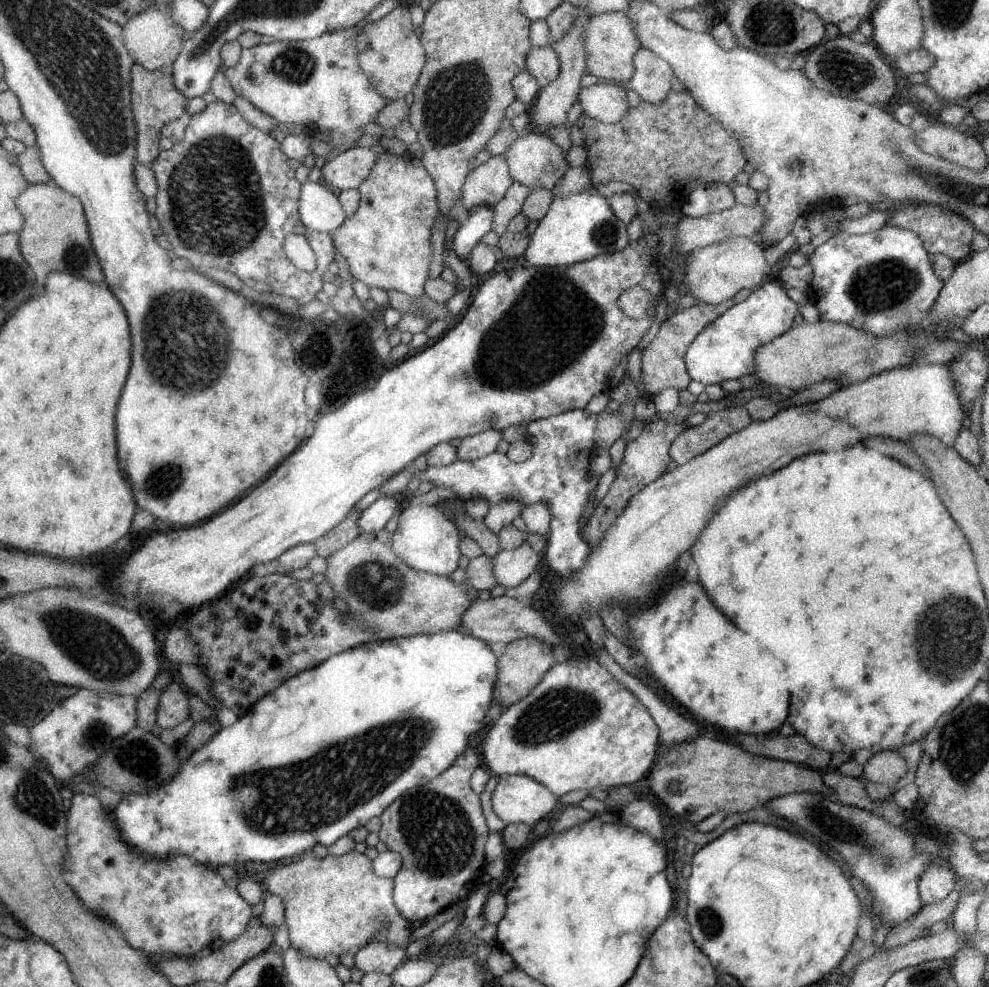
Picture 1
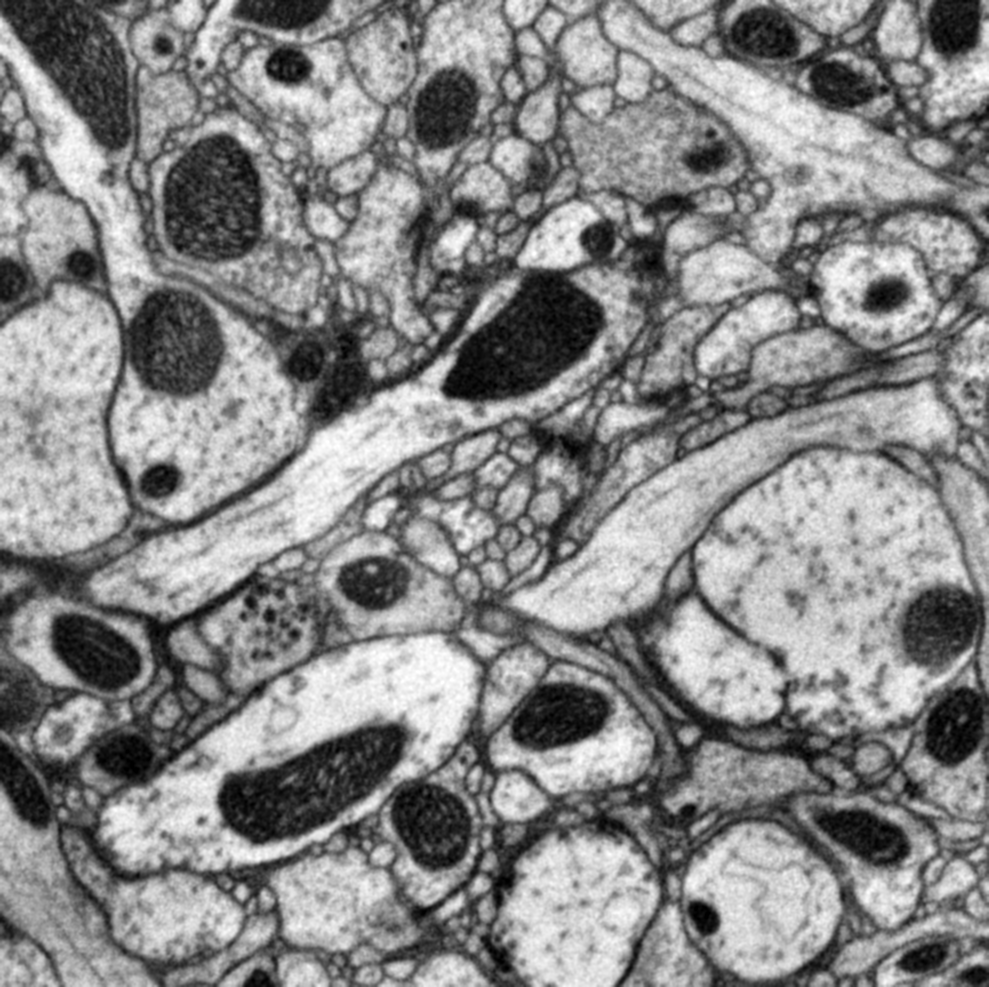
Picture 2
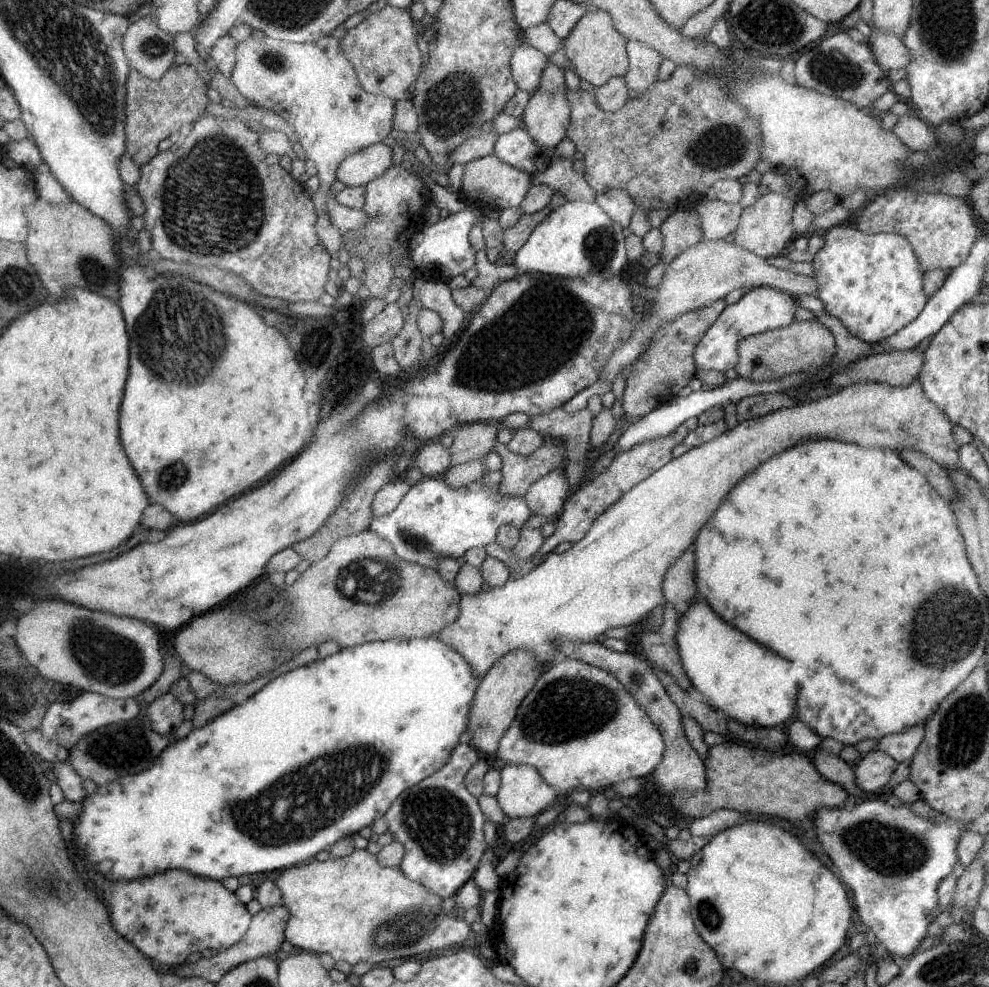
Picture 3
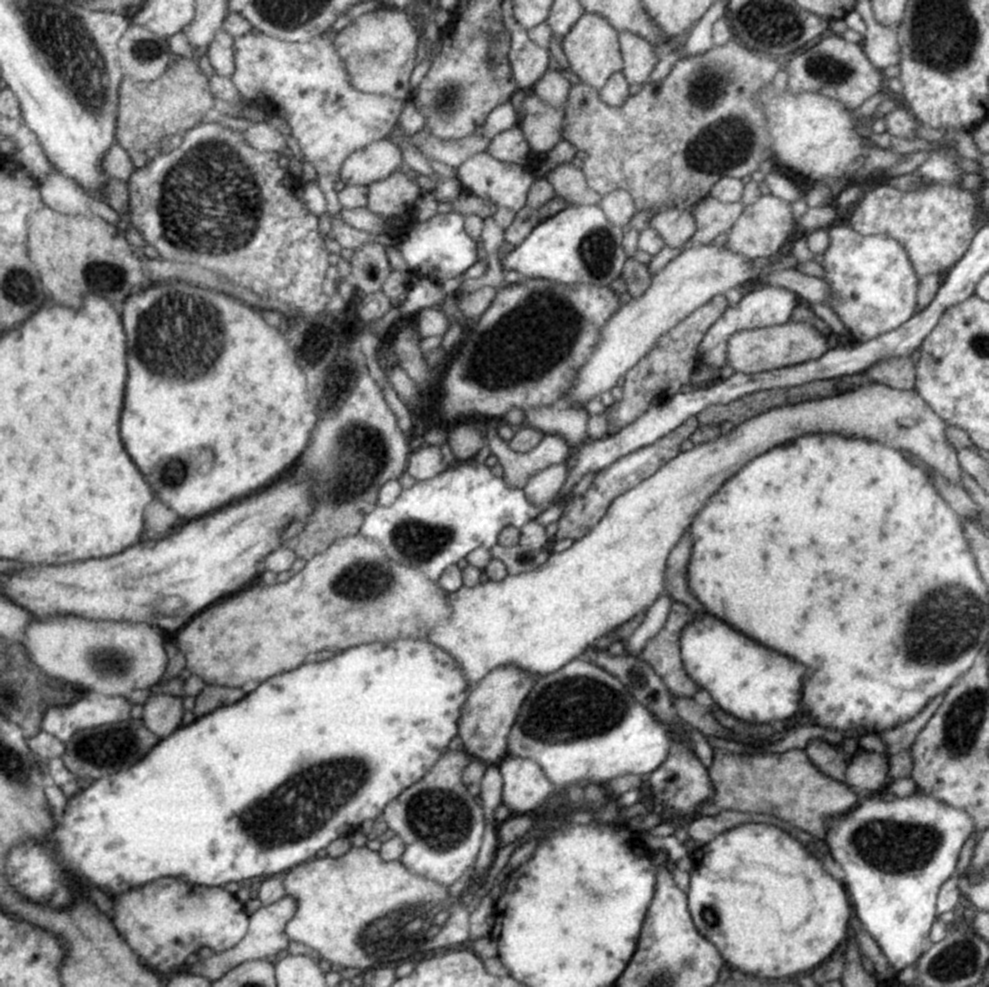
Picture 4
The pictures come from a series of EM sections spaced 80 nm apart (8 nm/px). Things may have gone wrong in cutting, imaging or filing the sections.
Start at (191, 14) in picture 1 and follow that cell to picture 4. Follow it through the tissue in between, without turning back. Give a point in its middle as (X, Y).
(171, 8)

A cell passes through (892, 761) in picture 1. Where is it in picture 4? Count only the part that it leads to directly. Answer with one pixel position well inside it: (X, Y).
(868, 771)

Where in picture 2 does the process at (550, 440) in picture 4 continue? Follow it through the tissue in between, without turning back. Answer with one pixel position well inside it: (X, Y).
(512, 501)

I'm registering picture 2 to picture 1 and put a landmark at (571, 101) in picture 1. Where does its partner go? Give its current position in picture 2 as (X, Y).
(558, 106)

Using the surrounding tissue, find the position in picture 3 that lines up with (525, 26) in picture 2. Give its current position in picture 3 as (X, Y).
(538, 21)

